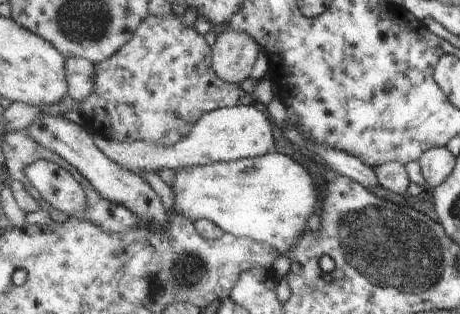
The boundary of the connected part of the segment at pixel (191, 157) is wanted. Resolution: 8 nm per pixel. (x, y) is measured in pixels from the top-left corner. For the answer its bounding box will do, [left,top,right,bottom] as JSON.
[93,107,276,174]

